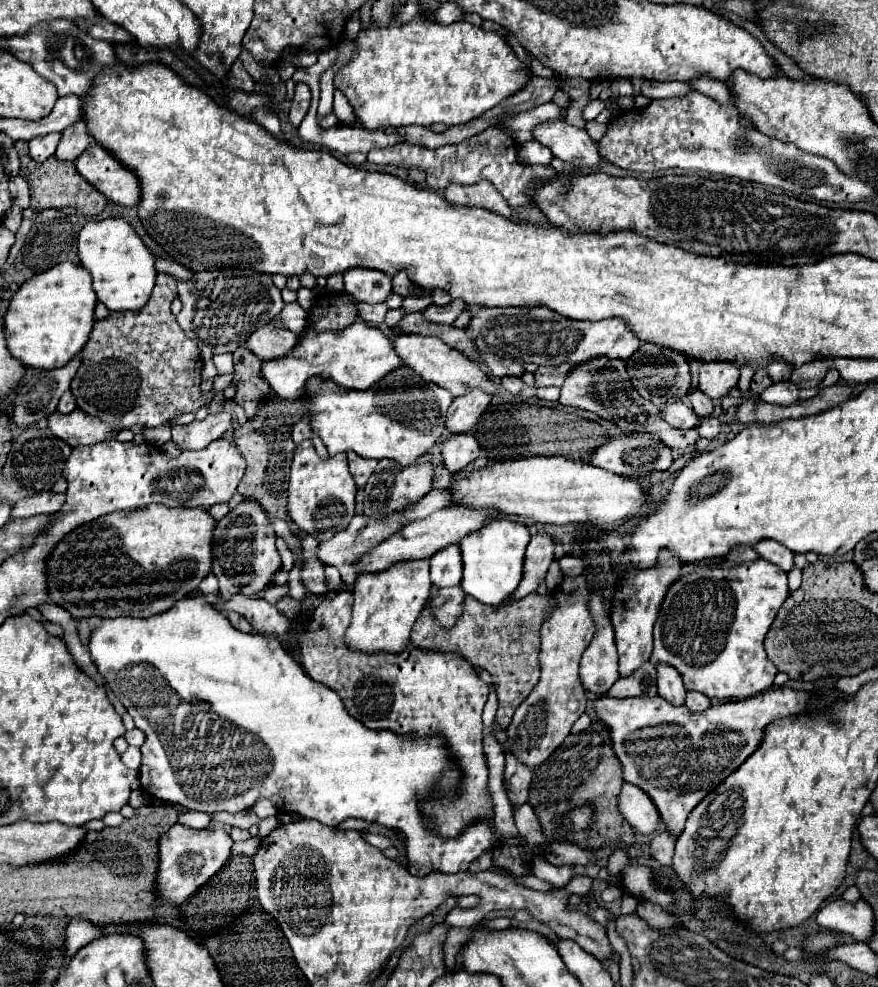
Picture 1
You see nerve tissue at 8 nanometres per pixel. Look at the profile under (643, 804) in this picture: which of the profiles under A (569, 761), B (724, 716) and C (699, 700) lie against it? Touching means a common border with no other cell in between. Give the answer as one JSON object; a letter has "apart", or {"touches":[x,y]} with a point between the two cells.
{"A":{"touches":[622,813]},"B":{"touches":[649,796]},"C":"apart"}

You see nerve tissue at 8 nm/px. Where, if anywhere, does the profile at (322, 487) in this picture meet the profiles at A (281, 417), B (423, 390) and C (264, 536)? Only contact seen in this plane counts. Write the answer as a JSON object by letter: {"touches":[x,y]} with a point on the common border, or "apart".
{"A":{"touches":[287,485]},"B":{"touches":[338,453]},"C":"apart"}

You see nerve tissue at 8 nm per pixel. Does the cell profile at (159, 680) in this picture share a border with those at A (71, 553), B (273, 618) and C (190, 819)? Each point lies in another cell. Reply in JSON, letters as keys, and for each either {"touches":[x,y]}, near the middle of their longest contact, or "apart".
{"A":{"touches":[151,615]},"B":{"touches":[268,635]},"C":{"touches":[197,811]}}

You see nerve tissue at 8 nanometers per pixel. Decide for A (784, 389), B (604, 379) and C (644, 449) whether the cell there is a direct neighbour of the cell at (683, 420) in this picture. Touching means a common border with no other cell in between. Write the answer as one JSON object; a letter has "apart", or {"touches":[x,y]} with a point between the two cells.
{"A":"apart","B":{"touches":[670,424]},"C":"apart"}

